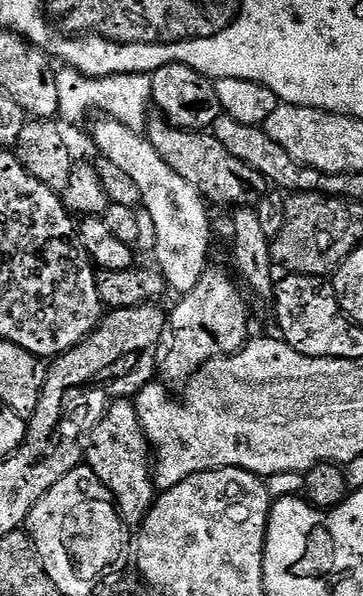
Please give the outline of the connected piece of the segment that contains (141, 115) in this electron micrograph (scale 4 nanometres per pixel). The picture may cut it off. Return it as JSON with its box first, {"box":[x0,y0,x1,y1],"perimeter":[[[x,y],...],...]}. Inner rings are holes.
{"box":[56,66,153,133],"perimeter":[[[65,66],[57,71],[56,86],[60,108],[58,115],[66,125],[83,121],[89,110],[109,110],[110,119],[117,120],[133,132],[142,133],[148,127],[149,108],[151,112],[153,106],[153,77],[148,73],[92,77]]]}

